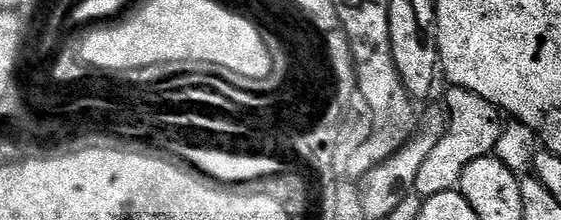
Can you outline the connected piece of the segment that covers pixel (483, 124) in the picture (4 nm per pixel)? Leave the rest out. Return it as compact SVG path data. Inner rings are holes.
M447 88L446 101L446 134L440 143L424 159L420 171L416 174L414 192L425 199L437 193L449 193L457 186L458 181L464 175L464 167L481 157L491 156L497 147L497 140L500 139L503 129L503 118L500 110L488 99L480 99L467 89ZM499 117L499 118L498 118Z

